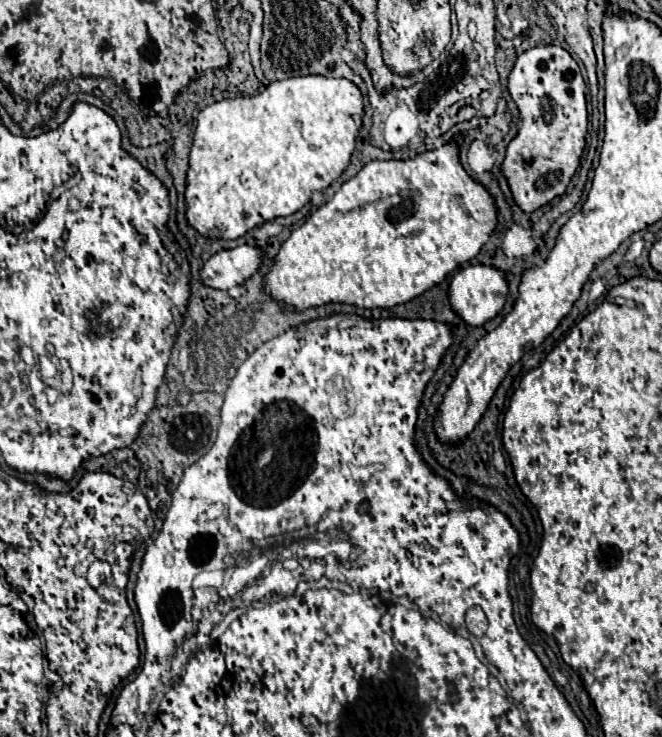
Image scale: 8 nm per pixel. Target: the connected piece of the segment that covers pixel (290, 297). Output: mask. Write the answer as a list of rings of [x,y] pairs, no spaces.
[[[457,142],[447,144],[439,150],[433,152],[423,152],[411,160],[375,160],[369,162],[361,168],[361,172],[357,176],[353,176],[351,180],[347,180],[333,196],[333,200],[325,202],[325,206],[321,206],[301,228],[293,230],[291,236],[281,244],[271,270],[265,274],[263,278],[263,292],[267,296],[271,296],[273,300],[277,300],[279,304],[285,304],[285,308],[293,310],[293,312],[303,312],[307,308],[313,306],[325,306],[325,304],[349,304],[349,306],[357,306],[357,308],[393,308],[397,304],[405,304],[411,298],[423,294],[425,290],[429,290],[431,286],[439,284],[445,280],[447,274],[451,274],[453,270],[457,270],[461,264],[469,262],[471,258],[475,258],[481,250],[481,246],[489,240],[493,228],[497,224],[497,210],[493,204],[493,198],[487,194],[487,190],[483,186],[479,186],[477,182],[473,182],[467,172],[463,170],[463,166],[459,164],[459,150],[457,150]]]

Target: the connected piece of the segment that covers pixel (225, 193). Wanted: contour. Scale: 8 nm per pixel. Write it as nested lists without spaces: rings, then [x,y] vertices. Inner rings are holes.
[[[295,76],[287,80],[271,82],[261,94],[247,96],[247,98],[233,98],[233,100],[221,100],[207,108],[203,108],[197,116],[197,128],[193,136],[193,146],[189,152],[189,168],[187,168],[187,186],[185,186],[185,220],[189,226],[193,226],[201,236],[209,238],[221,238],[221,240],[237,240],[247,230],[261,226],[273,218],[289,216],[297,210],[301,210],[309,200],[313,192],[325,190],[337,176],[349,166],[355,138],[361,128],[361,116],[363,116],[363,100],[357,86],[345,78],[325,78],[325,76]]]

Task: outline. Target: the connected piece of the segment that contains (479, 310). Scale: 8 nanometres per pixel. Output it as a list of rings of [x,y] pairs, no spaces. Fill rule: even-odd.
[[[469,264],[467,268],[461,268],[449,284],[449,302],[451,302],[453,312],[467,326],[473,326],[473,328],[483,326],[485,322],[495,318],[505,304],[505,296],[507,296],[505,276],[499,270],[491,266],[483,266],[483,264]]]

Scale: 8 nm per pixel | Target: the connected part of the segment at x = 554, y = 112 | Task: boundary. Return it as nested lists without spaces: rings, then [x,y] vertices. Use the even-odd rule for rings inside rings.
[[[537,46],[517,58],[507,90],[519,110],[521,124],[517,136],[507,144],[501,174],[509,184],[513,202],[529,214],[561,196],[579,166],[587,134],[585,82],[567,50]]]

